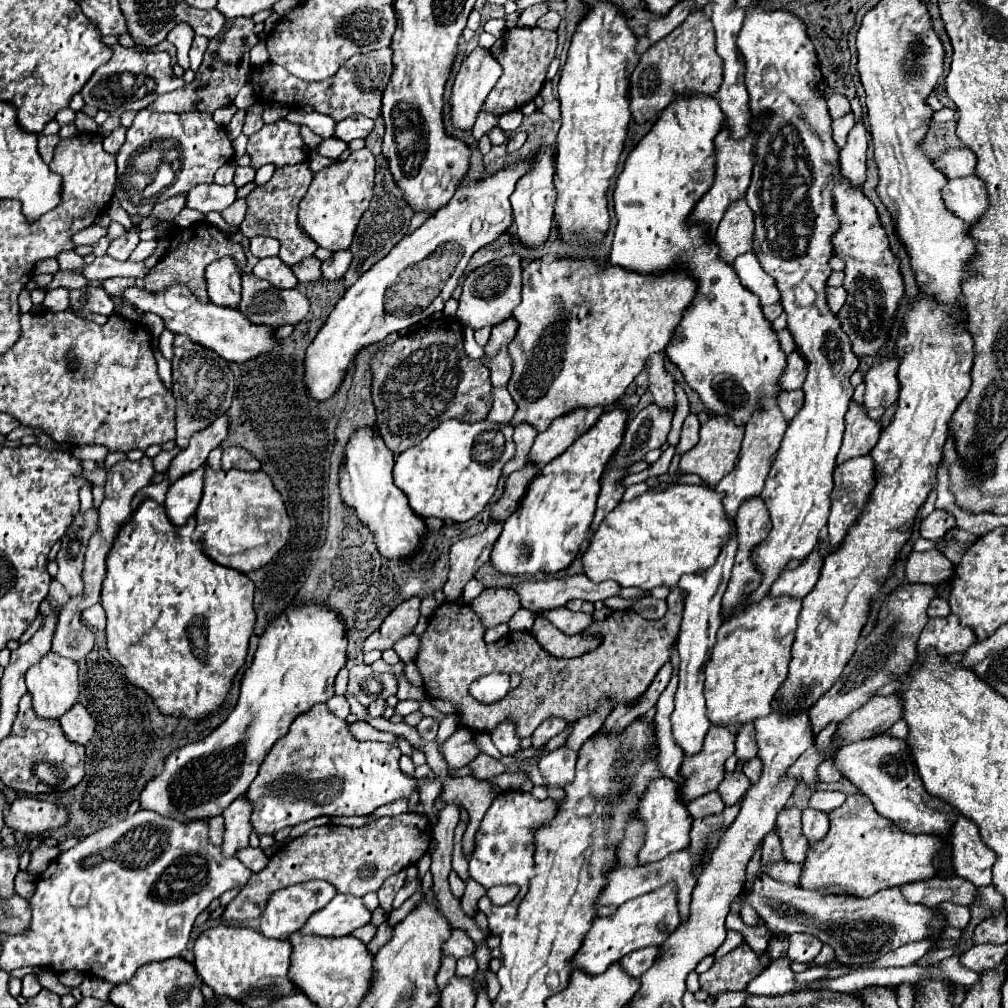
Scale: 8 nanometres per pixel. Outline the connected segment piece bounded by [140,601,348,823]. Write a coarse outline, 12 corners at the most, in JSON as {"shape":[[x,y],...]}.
{"shape":[[344,621],[268,623],[234,711],[140,793],[184,823],[248,791],[270,747],[334,697]]}

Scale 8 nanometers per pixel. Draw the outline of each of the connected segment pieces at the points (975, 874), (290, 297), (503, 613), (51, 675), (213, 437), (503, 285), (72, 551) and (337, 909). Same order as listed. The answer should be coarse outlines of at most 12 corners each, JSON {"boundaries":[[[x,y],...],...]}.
{"boundaries":[[[958,815],[950,833],[956,875],[992,885],[996,853],[978,827]],[[242,273],[238,311],[254,325],[298,325],[310,301]],[[484,589],[470,603],[486,627],[508,623],[520,609],[518,593]],[[48,653],[26,673],[36,717],[60,721],[80,693],[74,661]],[[226,415],[194,433],[168,467],[170,483],[206,463],[226,437]],[[520,255],[476,267],[462,281],[456,317],[498,325],[520,299]],[[98,509],[74,515],[56,555],[58,581],[82,593],[86,545]],[[338,893],[300,931],[342,937],[368,925],[360,897]]]}

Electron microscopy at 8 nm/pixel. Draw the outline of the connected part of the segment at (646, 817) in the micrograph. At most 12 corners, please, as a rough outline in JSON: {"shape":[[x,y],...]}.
{"shape":[[672,779],[640,801],[638,865],[690,845],[692,819]]}

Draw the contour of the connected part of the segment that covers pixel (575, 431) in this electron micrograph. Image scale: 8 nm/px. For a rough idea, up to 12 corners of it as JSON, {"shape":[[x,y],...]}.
{"shape":[[578,409],[538,433],[528,463],[544,467],[604,409]]}

